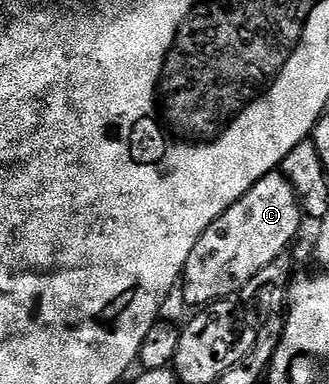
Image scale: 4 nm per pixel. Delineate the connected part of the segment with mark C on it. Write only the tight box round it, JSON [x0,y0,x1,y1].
[180,170,304,309]

